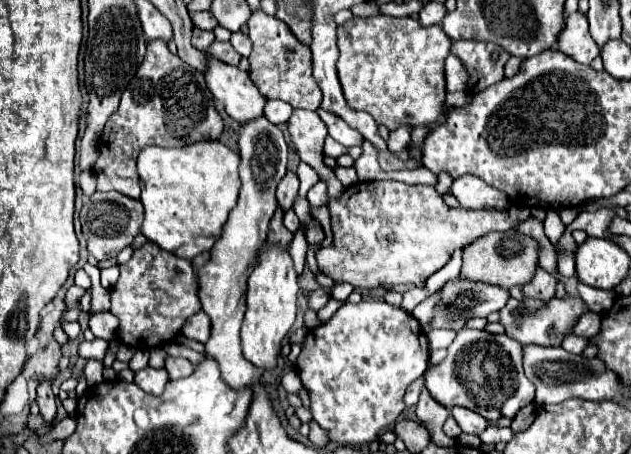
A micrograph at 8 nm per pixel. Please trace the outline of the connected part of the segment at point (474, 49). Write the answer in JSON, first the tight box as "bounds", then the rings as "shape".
{"bounds":[450,39,510,97],"shape":[[[476,39],[452,41],[450,53],[458,55],[466,67],[466,73],[470,77],[466,83],[466,93],[470,97],[504,79],[504,65],[510,57],[500,45]]]}

